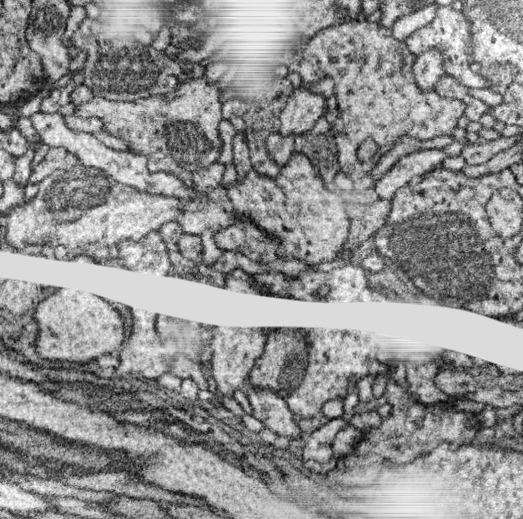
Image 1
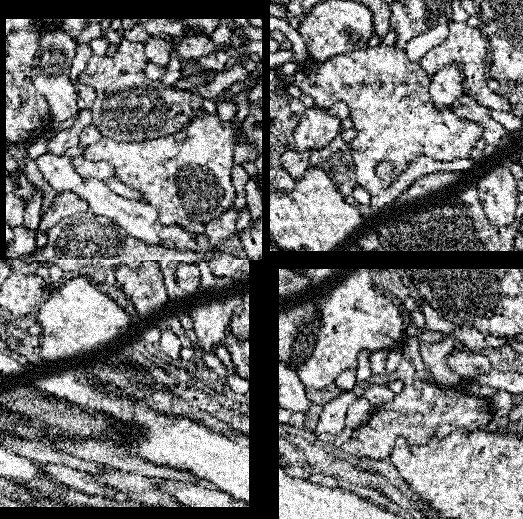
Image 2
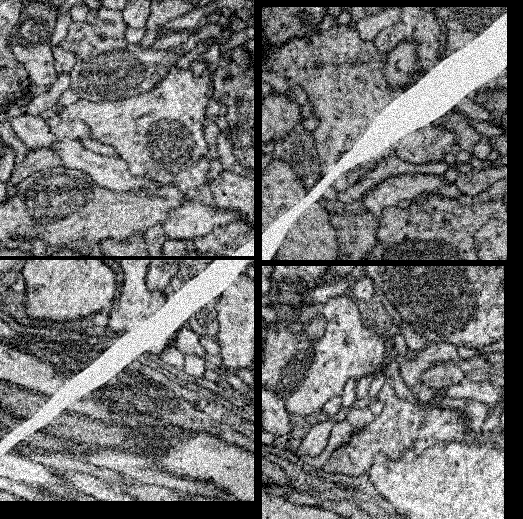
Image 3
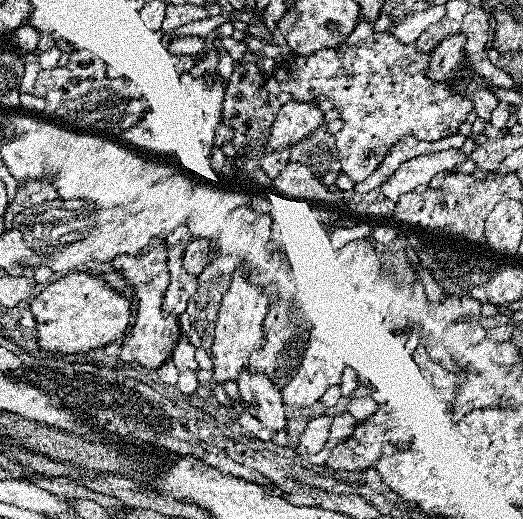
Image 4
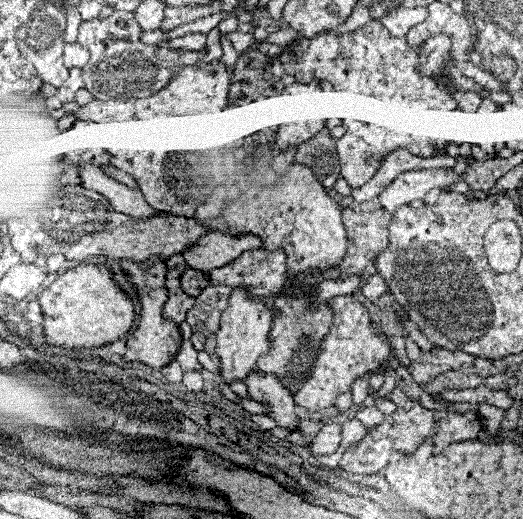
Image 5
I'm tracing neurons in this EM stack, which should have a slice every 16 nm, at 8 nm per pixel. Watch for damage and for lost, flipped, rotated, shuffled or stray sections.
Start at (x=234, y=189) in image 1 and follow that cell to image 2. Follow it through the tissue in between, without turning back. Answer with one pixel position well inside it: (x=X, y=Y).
(x=315, y=220)

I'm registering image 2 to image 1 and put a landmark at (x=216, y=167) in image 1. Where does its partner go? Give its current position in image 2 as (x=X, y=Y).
(x=228, y=216)

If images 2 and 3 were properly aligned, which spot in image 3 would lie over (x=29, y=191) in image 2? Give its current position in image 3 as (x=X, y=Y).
(x=2, y=150)

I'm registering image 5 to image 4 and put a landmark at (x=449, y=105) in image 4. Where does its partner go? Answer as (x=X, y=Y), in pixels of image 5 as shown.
(x=436, y=101)

